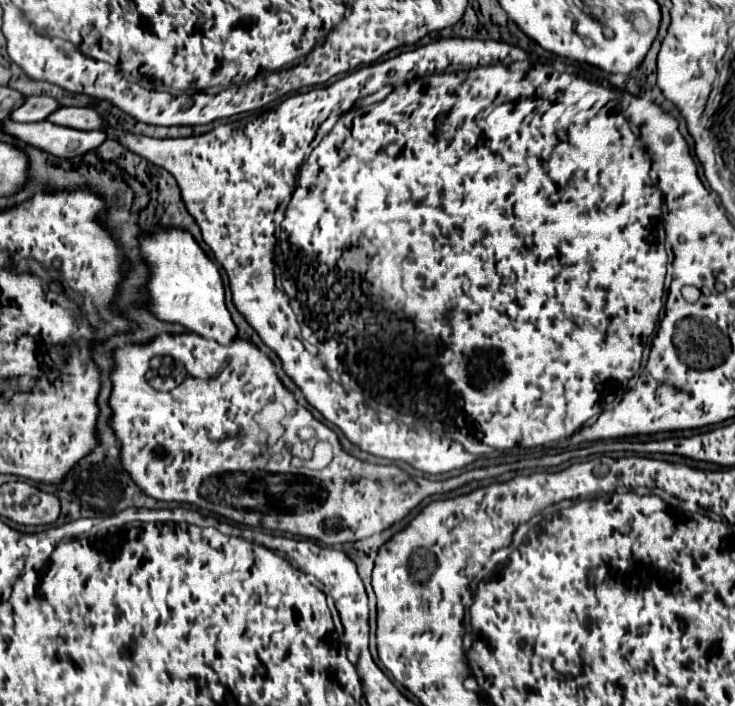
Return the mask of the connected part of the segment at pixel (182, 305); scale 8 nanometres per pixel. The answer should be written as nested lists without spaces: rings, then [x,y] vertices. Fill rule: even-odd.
[[[156,227],[152,237],[140,237],[140,249],[152,269],[148,293],[152,297],[150,309],[158,319],[180,323],[188,331],[222,345],[236,337],[236,325],[224,305],[224,287],[218,267],[206,257],[190,233]]]

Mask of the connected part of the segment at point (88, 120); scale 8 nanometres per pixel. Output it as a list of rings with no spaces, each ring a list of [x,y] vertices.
[[[60,107],[48,115],[48,121],[78,131],[100,131],[106,125],[92,107]]]

